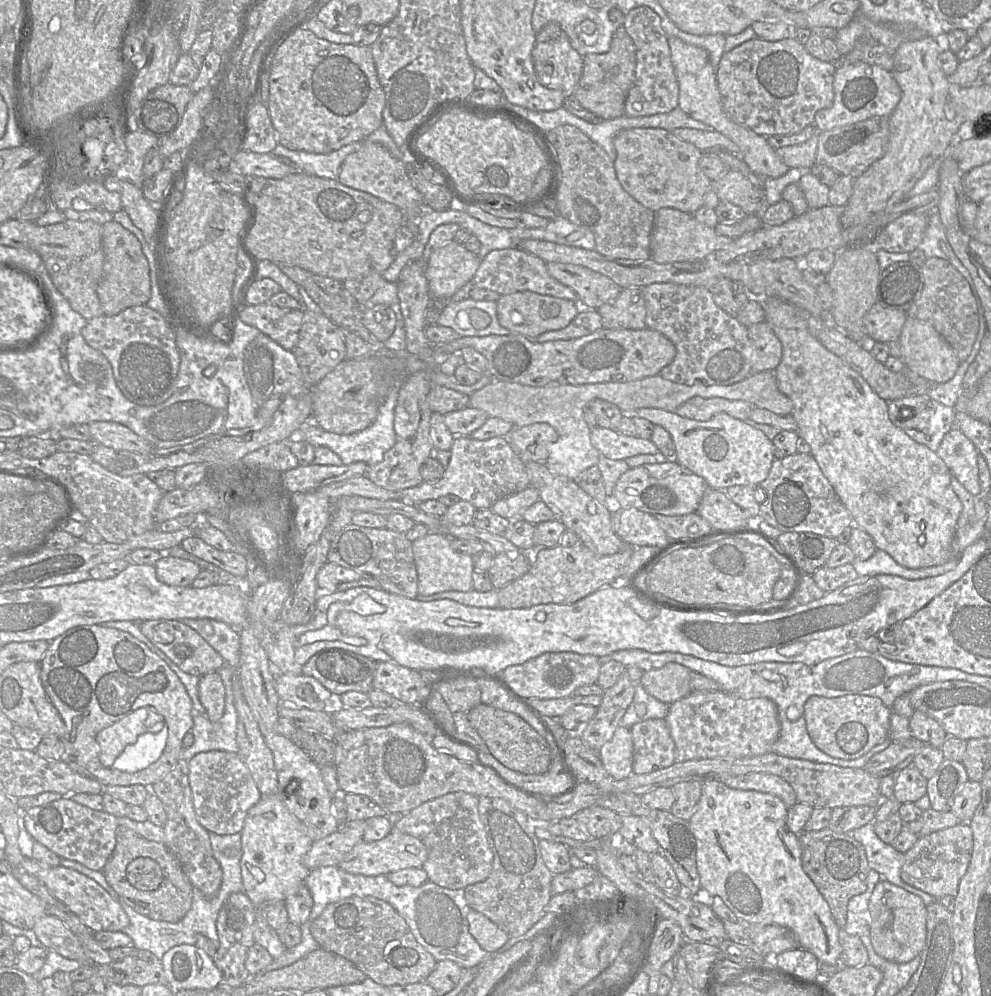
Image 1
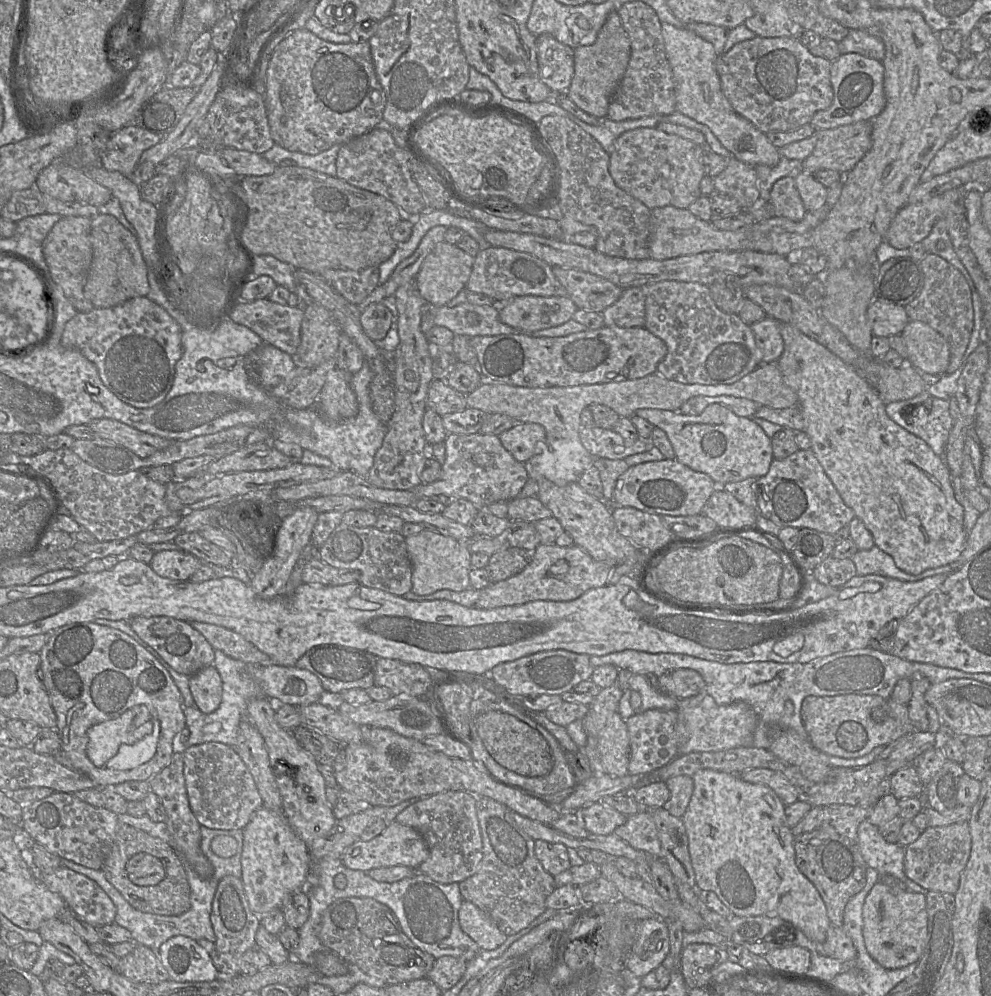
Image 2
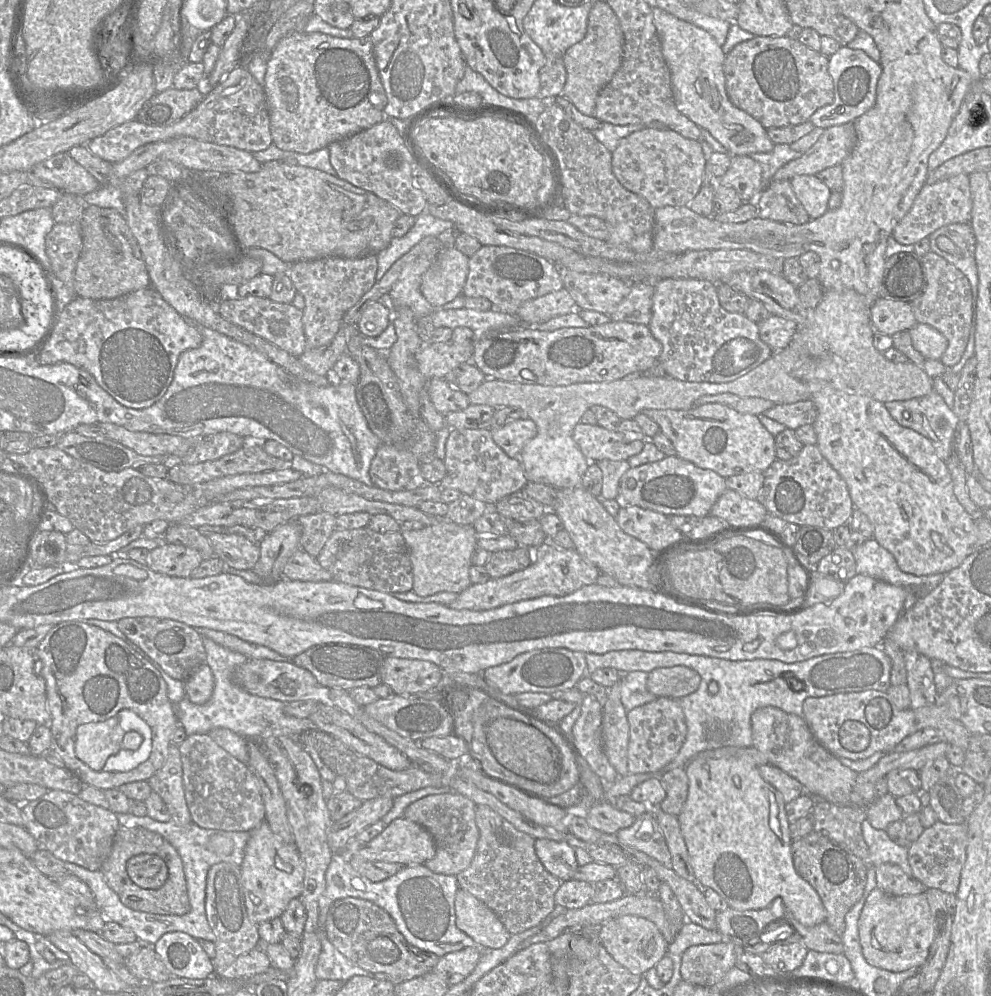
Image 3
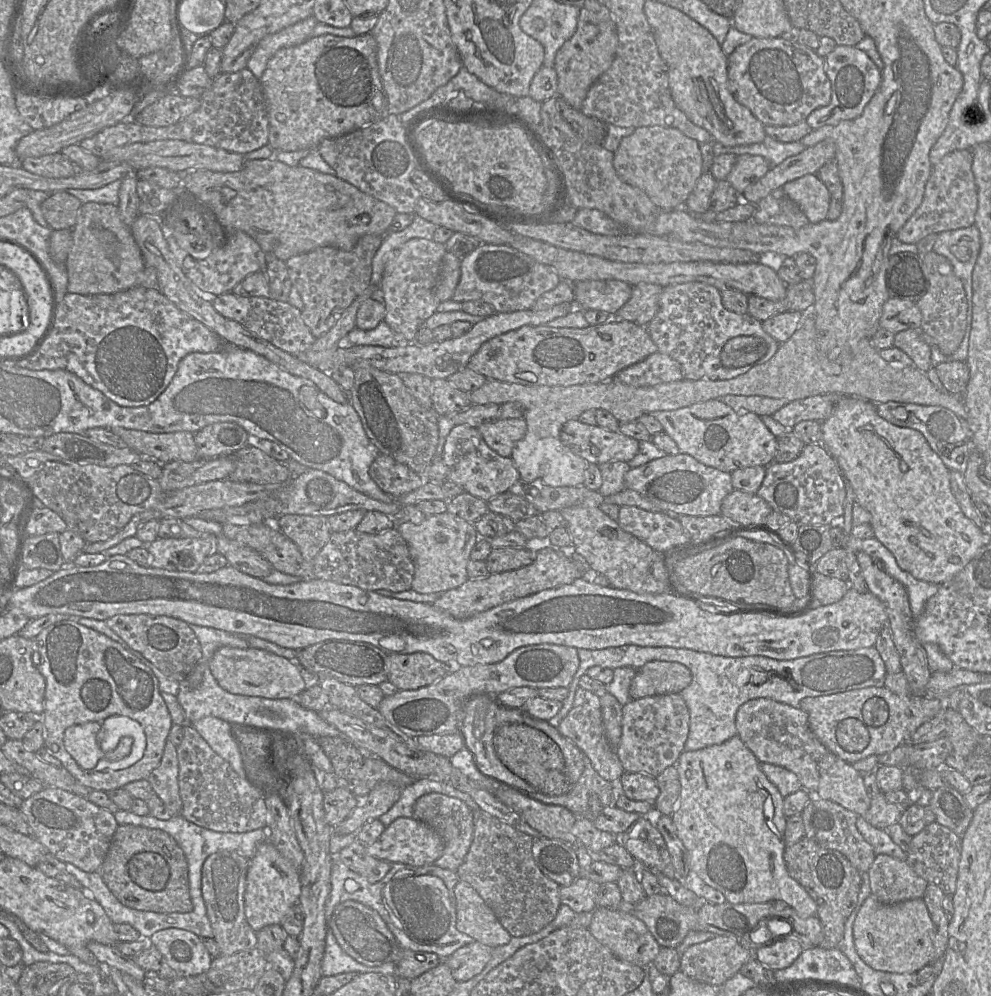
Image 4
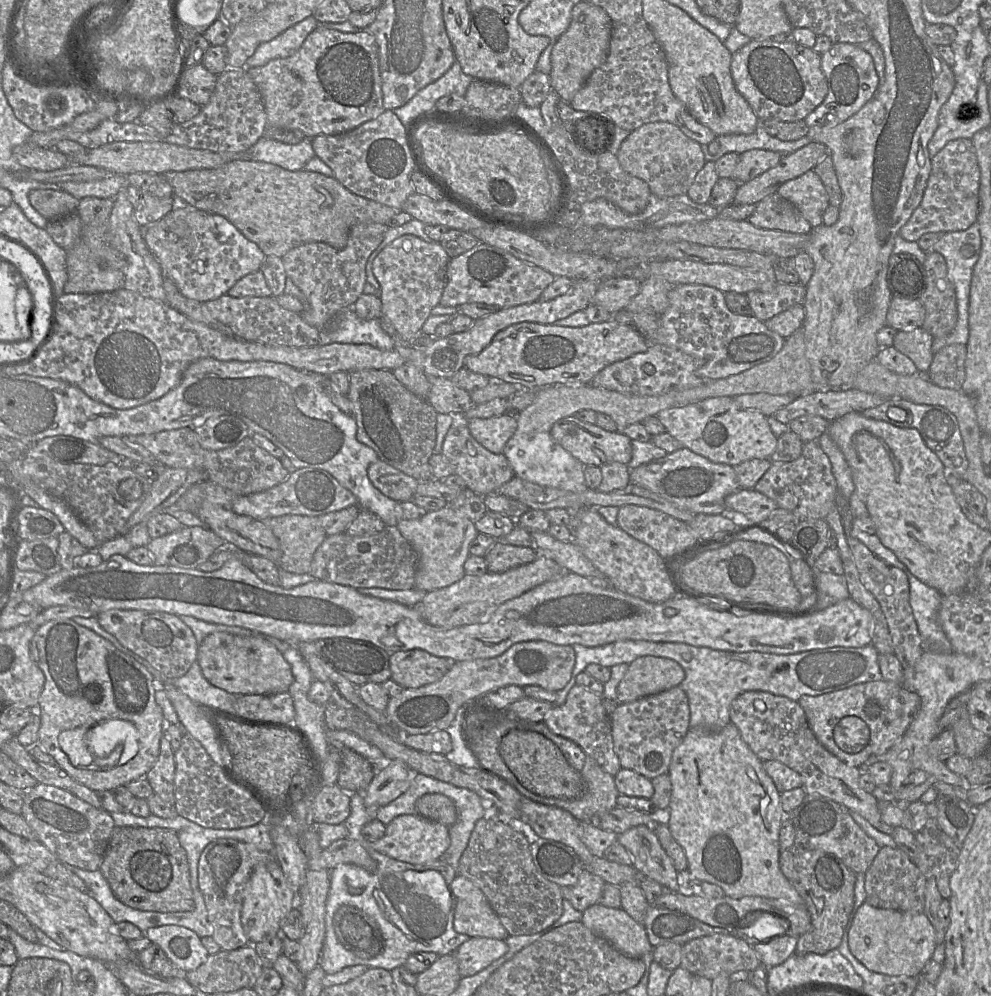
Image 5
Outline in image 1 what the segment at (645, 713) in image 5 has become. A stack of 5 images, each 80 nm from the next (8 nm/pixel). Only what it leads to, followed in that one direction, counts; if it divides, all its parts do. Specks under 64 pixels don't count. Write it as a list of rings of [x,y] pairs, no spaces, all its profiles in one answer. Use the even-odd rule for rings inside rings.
[[[648,719],[630,729],[633,740],[633,773],[646,774],[675,762],[675,743],[665,719]]]

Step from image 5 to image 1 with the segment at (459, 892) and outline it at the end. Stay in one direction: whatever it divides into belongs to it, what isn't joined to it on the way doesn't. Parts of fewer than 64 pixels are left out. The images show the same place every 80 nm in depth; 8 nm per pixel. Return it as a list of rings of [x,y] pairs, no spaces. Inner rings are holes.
[[[471,909],[467,915],[470,934],[487,952],[495,952],[509,939],[508,935],[484,914]]]

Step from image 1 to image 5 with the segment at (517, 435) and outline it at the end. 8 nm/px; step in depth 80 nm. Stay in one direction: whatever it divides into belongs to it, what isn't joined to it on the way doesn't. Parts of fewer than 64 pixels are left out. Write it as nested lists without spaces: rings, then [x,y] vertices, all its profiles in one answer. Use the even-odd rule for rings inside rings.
[[[504,413],[491,418],[473,418],[465,422],[472,437],[488,451],[501,454],[517,428],[516,416]]]

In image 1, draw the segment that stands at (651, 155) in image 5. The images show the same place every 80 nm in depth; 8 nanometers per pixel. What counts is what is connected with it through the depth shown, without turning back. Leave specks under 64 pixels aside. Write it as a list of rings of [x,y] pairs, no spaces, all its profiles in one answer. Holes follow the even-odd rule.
[[[633,128],[620,131],[614,138],[616,159],[614,169],[622,188],[637,202],[653,212],[673,208],[693,215],[702,205],[712,181],[702,172],[699,161],[704,152],[693,144],[678,139],[664,129]]]

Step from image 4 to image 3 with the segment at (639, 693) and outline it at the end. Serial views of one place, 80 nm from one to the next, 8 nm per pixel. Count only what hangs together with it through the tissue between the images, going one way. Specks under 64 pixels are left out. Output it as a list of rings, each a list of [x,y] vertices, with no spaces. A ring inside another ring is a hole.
[[[678,665],[649,672],[646,687],[656,697],[679,699],[695,692],[700,682],[701,677],[695,670]]]

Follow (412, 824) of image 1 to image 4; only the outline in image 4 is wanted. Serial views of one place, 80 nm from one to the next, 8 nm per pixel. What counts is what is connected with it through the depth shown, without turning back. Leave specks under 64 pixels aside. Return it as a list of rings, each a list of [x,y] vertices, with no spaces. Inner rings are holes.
[[[429,793],[416,800],[413,817],[434,829],[444,841],[443,853],[435,865],[456,871],[464,862],[473,841],[475,814],[462,800],[440,793]]]

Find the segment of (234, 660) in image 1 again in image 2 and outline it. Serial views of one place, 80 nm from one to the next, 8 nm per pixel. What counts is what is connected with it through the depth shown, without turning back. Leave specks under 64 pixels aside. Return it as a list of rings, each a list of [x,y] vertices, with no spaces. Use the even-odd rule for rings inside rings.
[[[192,621],[188,623],[199,631],[215,650],[221,650],[231,658],[241,660],[248,665],[272,664],[271,658],[266,653],[260,651],[237,632],[205,622]]]

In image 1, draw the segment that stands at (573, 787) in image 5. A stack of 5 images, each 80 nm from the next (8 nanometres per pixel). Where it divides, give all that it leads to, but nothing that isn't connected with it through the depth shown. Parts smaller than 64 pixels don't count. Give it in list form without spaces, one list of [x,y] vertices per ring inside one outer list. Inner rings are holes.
[[[480,703],[470,711],[468,719],[487,745],[490,753],[505,767],[531,776],[550,769],[552,753],[549,744],[518,715]]]

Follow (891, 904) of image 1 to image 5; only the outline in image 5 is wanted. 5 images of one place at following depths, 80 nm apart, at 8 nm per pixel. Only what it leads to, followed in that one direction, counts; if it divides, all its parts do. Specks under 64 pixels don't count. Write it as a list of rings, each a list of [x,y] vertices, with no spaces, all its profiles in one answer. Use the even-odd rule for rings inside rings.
[[[864,902],[848,932],[851,953],[872,972],[890,976],[920,976],[937,945],[935,930],[924,912],[875,908]]]

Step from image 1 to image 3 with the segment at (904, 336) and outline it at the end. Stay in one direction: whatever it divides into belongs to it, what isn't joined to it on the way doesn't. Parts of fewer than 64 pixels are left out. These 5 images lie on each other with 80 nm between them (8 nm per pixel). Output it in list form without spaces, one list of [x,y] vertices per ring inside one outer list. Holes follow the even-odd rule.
[[[917,323],[909,330],[914,348],[927,360],[941,360],[945,353],[948,341],[934,327]]]

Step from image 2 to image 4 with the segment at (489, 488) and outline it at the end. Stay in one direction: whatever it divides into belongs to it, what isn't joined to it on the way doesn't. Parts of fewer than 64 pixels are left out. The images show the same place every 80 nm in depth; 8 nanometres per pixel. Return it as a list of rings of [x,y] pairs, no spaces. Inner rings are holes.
[[[465,424],[454,425],[450,430],[441,456],[448,467],[447,480],[460,485],[465,492],[484,500],[507,492],[520,479],[520,474],[510,457],[503,457],[492,450],[477,428]]]

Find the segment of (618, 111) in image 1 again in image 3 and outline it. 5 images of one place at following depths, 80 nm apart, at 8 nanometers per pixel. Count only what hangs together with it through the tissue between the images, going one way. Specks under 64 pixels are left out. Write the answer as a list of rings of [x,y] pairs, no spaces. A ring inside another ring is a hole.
[[[592,1],[584,38],[563,54],[567,77],[561,96],[569,100],[580,113],[593,116],[599,92],[619,69],[623,56],[623,32],[619,20],[606,1]]]

